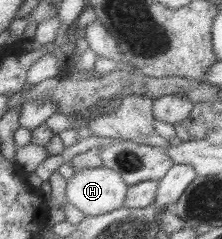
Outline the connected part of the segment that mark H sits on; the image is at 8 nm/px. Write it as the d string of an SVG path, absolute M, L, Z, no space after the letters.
M103 167L74 173L65 184L65 202L85 217L104 214L120 208L128 185L114 170Z

